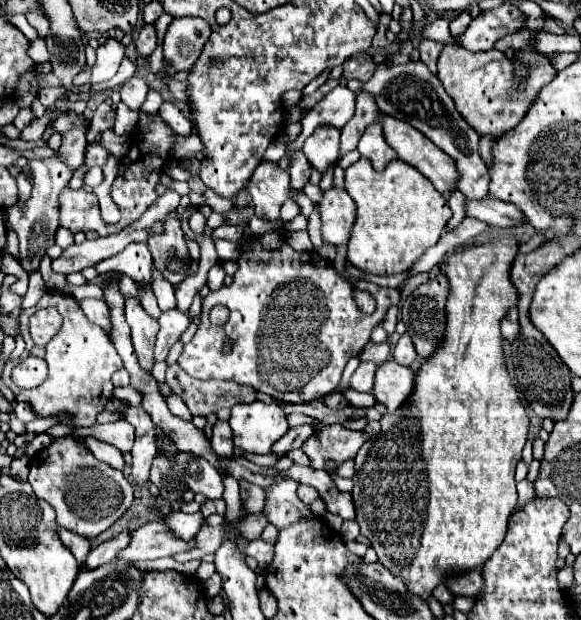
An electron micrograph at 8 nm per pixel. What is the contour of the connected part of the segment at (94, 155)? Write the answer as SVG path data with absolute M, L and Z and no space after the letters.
M90 143L90 145L86 147L84 165L86 165L86 167L94 167L94 165L102 167L104 161L106 161L106 157L108 157L108 151L106 151L100 143Z

